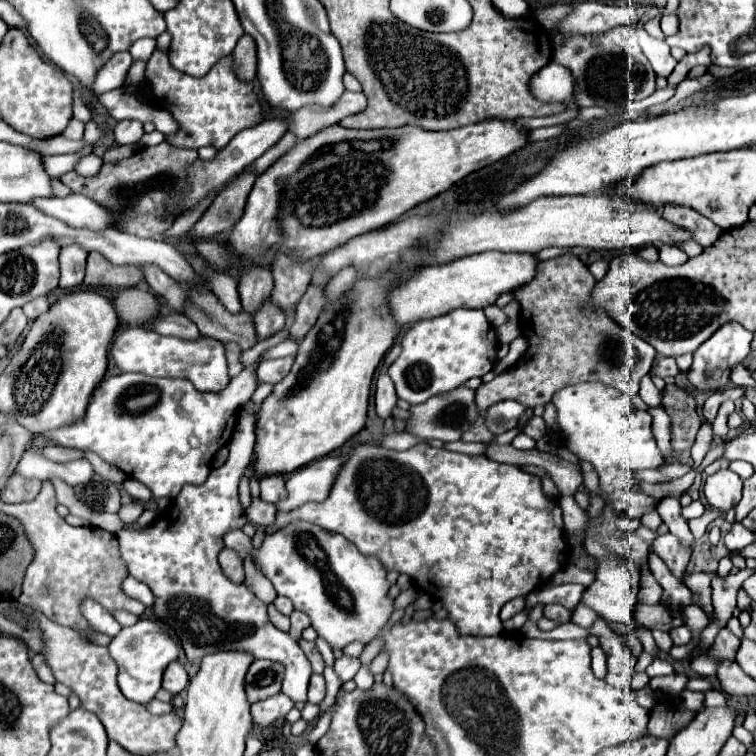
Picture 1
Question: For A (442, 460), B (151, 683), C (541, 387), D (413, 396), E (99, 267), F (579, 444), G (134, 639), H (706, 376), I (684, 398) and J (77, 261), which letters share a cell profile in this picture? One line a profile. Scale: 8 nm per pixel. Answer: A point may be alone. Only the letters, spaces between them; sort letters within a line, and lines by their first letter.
A
B G
C
D
E
F
H
I
J

